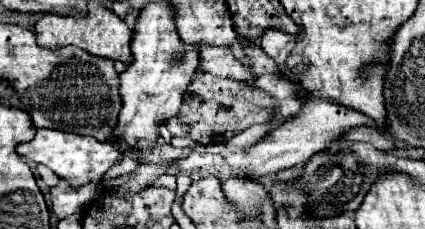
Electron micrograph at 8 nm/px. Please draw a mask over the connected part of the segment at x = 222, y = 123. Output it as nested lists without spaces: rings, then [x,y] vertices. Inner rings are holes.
[[[196,74],[184,92],[178,116],[166,120],[166,126],[172,136],[190,138],[198,144],[214,144],[240,134],[252,124],[266,124],[270,118],[274,118],[274,106],[276,98],[264,94],[260,88],[248,88],[242,82],[222,80],[210,74]]]

